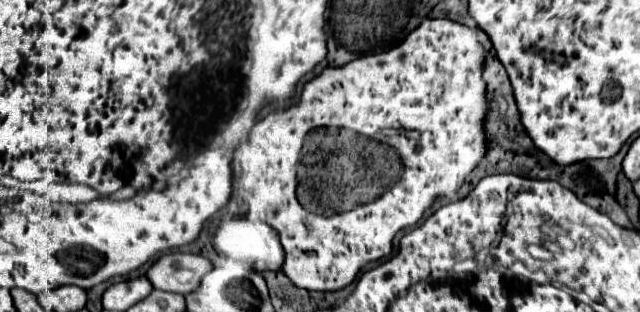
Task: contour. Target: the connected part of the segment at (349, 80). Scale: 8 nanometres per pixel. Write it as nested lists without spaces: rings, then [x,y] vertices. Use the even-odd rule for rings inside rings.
[[[424,20],[408,38],[382,54],[370,54],[352,60],[342,68],[324,68],[318,76],[304,84],[300,100],[284,110],[274,110],[262,118],[248,134],[248,148],[237,148],[237,158],[248,159],[250,174],[254,176],[254,204],[260,208],[260,218],[270,224],[284,248],[282,272],[304,290],[332,292],[354,282],[356,274],[370,262],[376,262],[392,252],[392,238],[400,228],[416,224],[424,210],[438,198],[456,192],[464,178],[484,158],[486,144],[482,122],[488,114],[486,82],[482,80],[482,60],[486,50],[480,44],[476,30],[452,20]],[[314,128],[346,128],[362,136],[392,146],[402,160],[402,176],[394,188],[382,198],[356,206],[350,212],[322,218],[306,212],[296,200],[296,164],[304,136]],[[418,130],[420,138],[414,142],[410,132]]]

